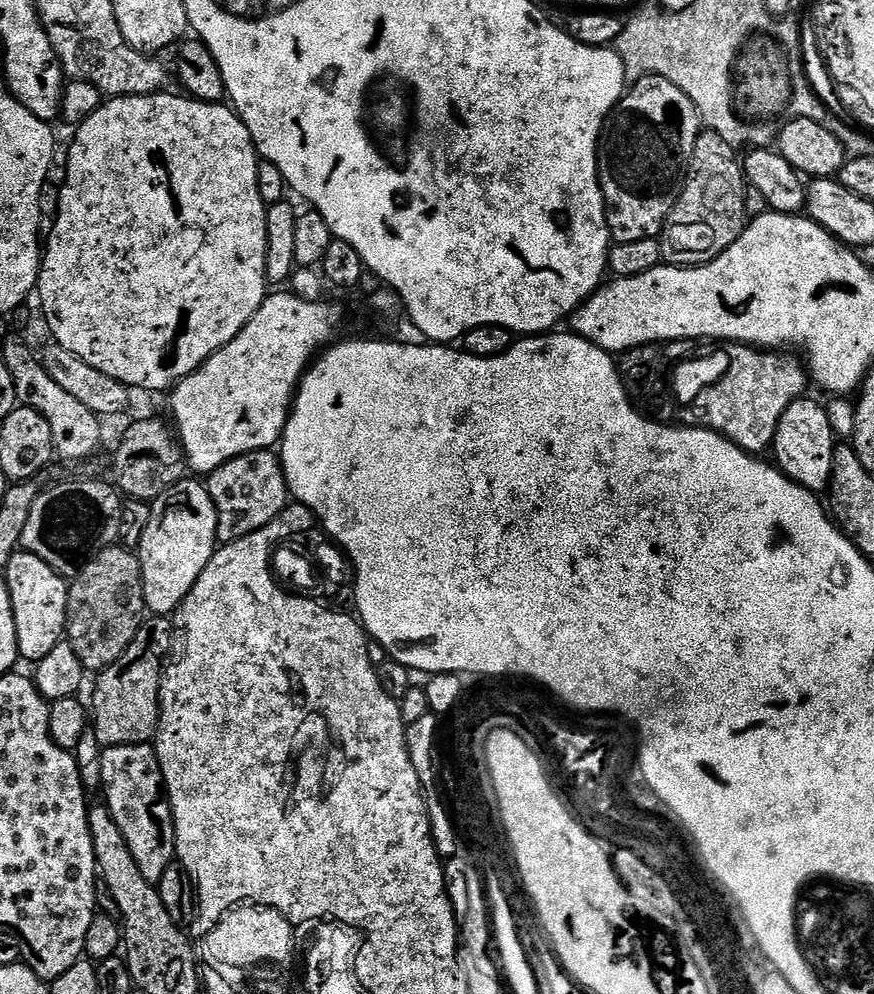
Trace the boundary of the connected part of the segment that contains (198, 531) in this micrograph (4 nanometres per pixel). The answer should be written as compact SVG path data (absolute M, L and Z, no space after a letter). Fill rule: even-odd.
M191 478L170 486L150 505L152 513L138 547L144 607L149 613L171 617L216 553L218 514L207 487Z

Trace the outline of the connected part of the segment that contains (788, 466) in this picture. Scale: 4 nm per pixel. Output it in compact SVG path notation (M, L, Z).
M808 399L796 400L784 411L778 422L776 437L772 439L770 452L771 455L776 455L776 460L774 459L775 467L779 468L784 475L789 476L796 484L801 484L808 491L820 494L823 493L823 488L825 491L832 482L832 463L836 457L837 441L834 439L830 421L826 416L825 405L820 402L815 404L814 401Z

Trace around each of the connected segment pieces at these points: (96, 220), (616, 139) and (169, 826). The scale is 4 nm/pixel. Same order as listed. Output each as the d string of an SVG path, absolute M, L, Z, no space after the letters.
M161 90L149 96L114 96L105 99L100 107L78 125L75 129L76 137L72 140L72 149L68 152L68 173L65 174L60 184L60 201L56 211L56 221L52 223L46 236L46 243L42 248L38 297L40 296L40 304L44 307L44 320L48 323L49 330L52 331L51 339L66 350L70 350L70 354L78 354L78 358L82 358L82 362L88 363L89 366L94 366L94 370L102 370L102 374L110 374L110 378L118 378L118 382L122 382L129 390L141 388L144 392L160 392L163 388L171 389L181 380L185 380L193 370L205 364L217 350L229 344L244 329L246 322L254 318L254 314L262 306L264 297L270 292L266 274L266 214L268 210L259 193L258 153L250 138L250 130L246 130L240 117L227 103L207 104L201 100L193 100L184 94L179 95L171 96L168 90Z
M647 76L641 80L635 81L621 96L616 107L612 109L612 113L608 115L604 121L604 128L600 131L600 143L596 145L596 169L600 175L600 189L604 195L604 207L608 210L608 230L611 239L615 243L622 242L642 242L643 240L655 240L661 235L664 224L675 203L678 202L680 192L684 188L685 180L688 177L689 164L691 163L691 155L694 152L695 140L701 134L702 121L700 112L696 108L696 104L690 98L686 98L686 94L682 94L682 90L678 90L678 86L674 86L674 82L666 82L666 78L661 76Z
M151 743L123 744L113 748L104 748L101 754L101 784L103 803L108 805L110 814L114 814L114 822L118 822L118 830L122 830L122 838L126 838L126 846L130 846L130 854L134 854L134 862L138 862L138 870L149 882L159 885L162 874L176 860L176 827L172 821L172 803L164 787L162 766L156 757L156 749Z

